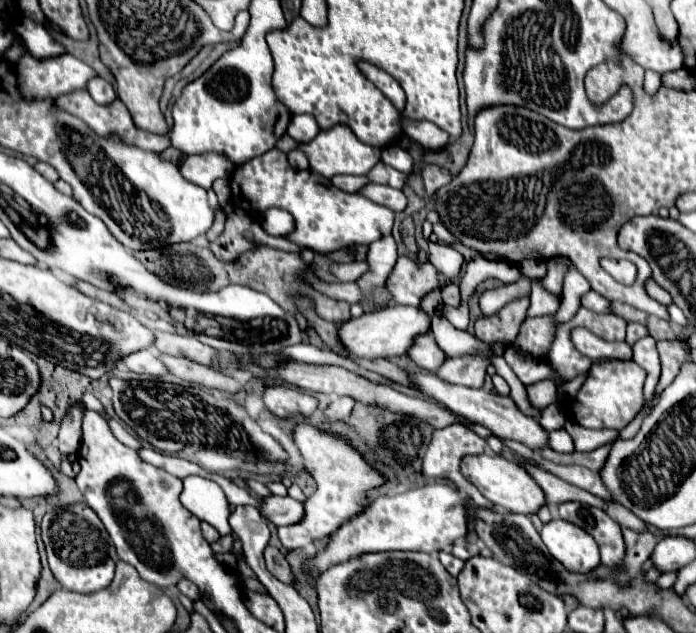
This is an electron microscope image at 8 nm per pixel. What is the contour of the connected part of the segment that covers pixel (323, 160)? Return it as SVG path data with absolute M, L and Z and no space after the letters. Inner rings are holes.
M337 124L329 130L321 130L311 142L301 144L299 146L311 164L311 170L323 174L325 178L333 178L337 174L355 174L355 176L363 176L365 172L369 172L379 160L381 160L381 152L383 148L373 148L369 144L363 144L345 124Z

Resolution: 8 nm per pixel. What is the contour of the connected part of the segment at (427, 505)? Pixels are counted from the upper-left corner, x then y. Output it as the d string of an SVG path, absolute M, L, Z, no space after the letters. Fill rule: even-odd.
M427 484L417 490L409 490L397 496L381 496L365 508L361 516L341 526L337 534L329 536L327 550L309 560L309 574L315 578L317 572L329 568L329 564L345 562L365 552L387 552L387 550L415 550L435 554L449 550L455 540L465 538L469 528L469 506L459 492L447 484Z

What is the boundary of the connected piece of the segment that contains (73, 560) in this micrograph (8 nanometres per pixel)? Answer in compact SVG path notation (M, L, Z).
M85 502L57 506L55 510L47 512L41 520L41 538L47 550L49 568L57 582L67 590L89 594L111 584L119 558L105 526Z

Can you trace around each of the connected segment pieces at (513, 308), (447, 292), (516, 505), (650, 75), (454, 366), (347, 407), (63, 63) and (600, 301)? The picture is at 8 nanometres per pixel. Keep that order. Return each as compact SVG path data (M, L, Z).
M525 297L509 302L505 308L501 308L493 316L481 316L474 325L475 336L483 342L493 342L493 340L505 340L511 344L517 334L519 326L525 320L525 314L529 308L529 300Z
M450 284L441 290L444 305L457 307L461 301L460 289L457 284Z
M467 456L461 460L461 472L465 472L467 480L473 480L473 484L479 488L479 492L493 502L495 506L501 506L513 514L537 514L541 506L547 504L545 492L539 488L539 484L529 476L529 472L523 466L517 466L517 462L511 462L505 456Z
M645 72L645 92L649 96L653 96L657 92L657 88L661 86L661 76L657 76L657 72Z
M467 354L467 356L447 358L445 364L437 370L437 374L453 384L461 384L467 388L481 388L489 364L491 364L491 356Z
M341 396L341 398L335 398L335 400L329 404L329 408L327 408L325 414L327 414L329 418L335 418L335 420L345 420L345 418L349 418L353 406L355 406L355 400L353 400L353 398Z
M25 50L21 54L18 63L18 84L19 89L23 92L25 98L57 98L65 92L73 92L79 88L85 88L87 80L97 76L93 68L89 68L85 62L77 60L71 54L61 54L61 56L53 56L53 58L45 58L45 60L37 60L29 54L29 50Z
M589 290L585 296L581 296L581 306L593 310L593 312L607 312L609 314L609 302L603 296L597 296L597 292Z

